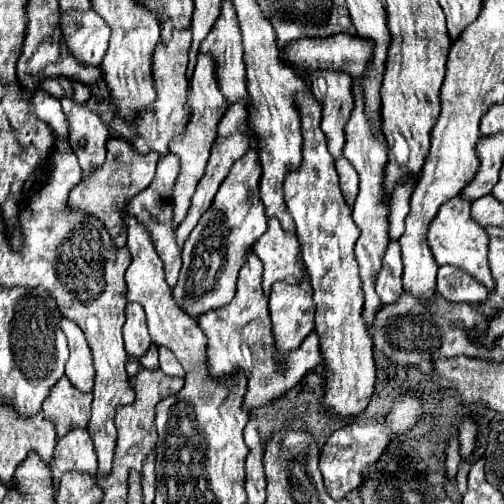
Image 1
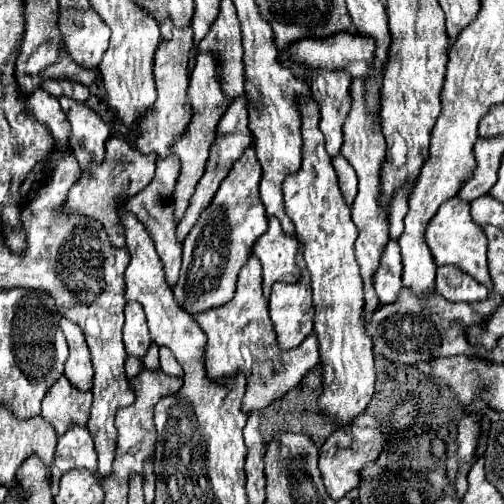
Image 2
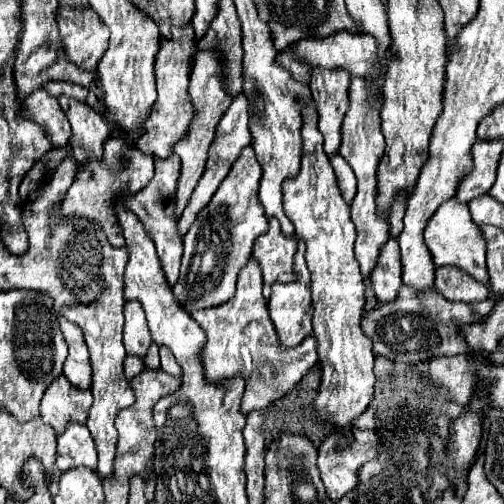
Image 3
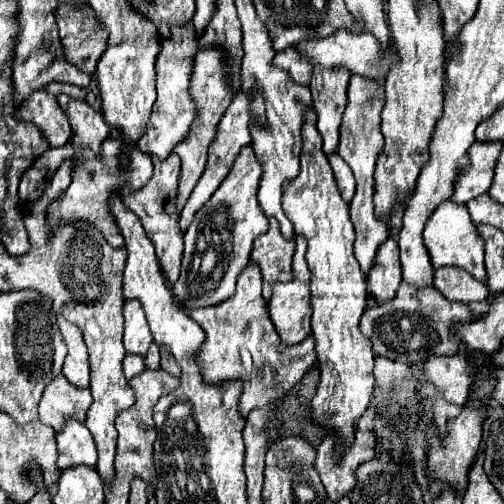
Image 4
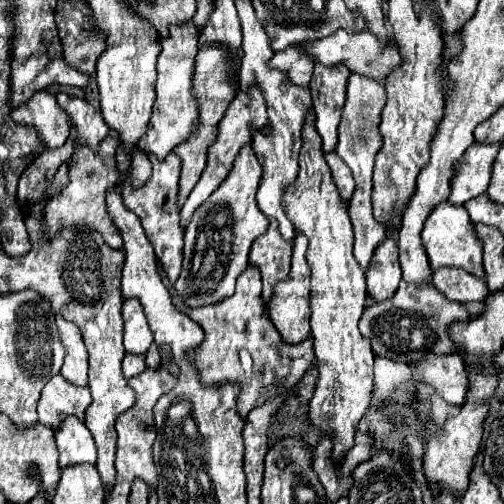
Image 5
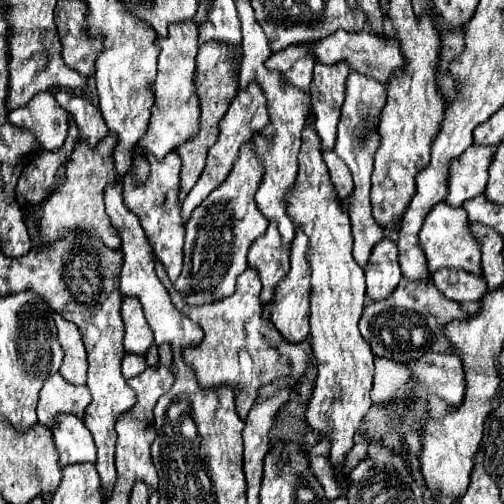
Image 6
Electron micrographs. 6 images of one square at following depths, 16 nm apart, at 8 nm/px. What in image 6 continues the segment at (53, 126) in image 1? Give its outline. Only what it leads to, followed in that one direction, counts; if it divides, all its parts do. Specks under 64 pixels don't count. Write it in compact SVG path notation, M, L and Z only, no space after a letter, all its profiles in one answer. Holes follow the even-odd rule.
M50 92L36 94L30 100L32 108L18 108L8 114L8 120L34 134L36 144L44 152L58 150L68 134L68 112L60 108Z

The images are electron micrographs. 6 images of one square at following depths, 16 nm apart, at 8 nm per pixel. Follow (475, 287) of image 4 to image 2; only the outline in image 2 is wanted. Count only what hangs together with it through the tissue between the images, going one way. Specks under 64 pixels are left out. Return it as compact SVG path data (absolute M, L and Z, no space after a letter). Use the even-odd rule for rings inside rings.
M440 266L436 272L436 292L450 302L482 302L488 288L456 266Z

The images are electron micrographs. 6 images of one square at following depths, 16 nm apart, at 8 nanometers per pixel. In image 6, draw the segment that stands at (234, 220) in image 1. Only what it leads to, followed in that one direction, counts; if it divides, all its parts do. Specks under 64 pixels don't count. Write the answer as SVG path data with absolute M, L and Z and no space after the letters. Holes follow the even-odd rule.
M252 138L242 146L240 156L226 182L220 184L220 188L212 190L210 196L188 218L184 268L174 284L188 304L206 304L218 298L232 296L236 288L236 278L246 270L248 248L268 228L268 220L262 216L254 202L254 194L262 182L262 176L264 162L256 154Z

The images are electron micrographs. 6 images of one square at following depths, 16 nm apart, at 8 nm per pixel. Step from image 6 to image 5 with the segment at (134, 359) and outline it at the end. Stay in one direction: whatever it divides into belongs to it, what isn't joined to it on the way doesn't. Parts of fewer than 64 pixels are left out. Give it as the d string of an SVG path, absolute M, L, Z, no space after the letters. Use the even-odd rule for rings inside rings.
M126 354L124 360L122 360L122 372L124 372L124 378L130 380L132 376L140 374L146 370L146 362L144 362L144 356L136 356L136 354Z

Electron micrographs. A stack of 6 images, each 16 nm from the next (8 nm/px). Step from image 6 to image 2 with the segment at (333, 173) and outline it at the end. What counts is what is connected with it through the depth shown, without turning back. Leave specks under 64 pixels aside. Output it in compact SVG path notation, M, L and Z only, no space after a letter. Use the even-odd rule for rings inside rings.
M334 156L332 166L338 174L338 184L340 184L344 200L352 204L352 196L356 196L356 174L352 172L352 166L342 156Z

